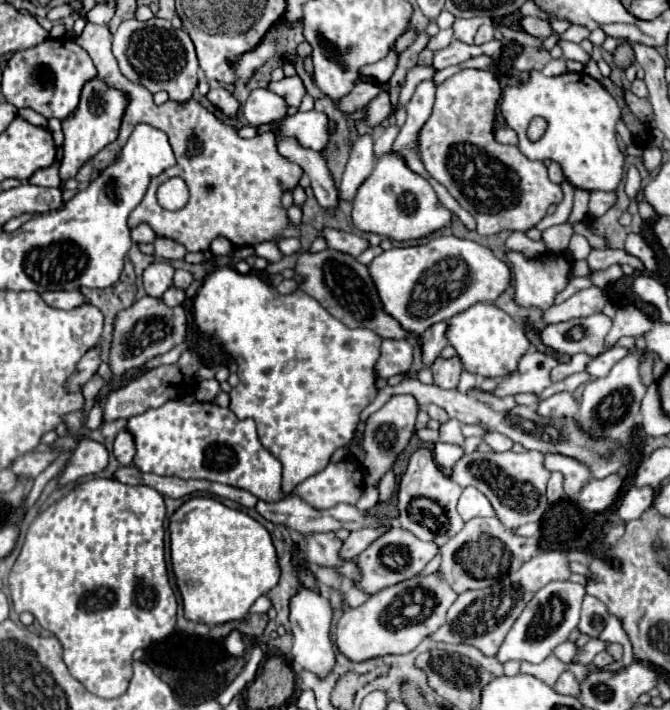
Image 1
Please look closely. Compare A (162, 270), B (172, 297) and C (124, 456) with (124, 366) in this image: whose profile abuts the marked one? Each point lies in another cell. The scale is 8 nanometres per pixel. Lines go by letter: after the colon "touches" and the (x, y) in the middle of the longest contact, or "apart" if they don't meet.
A: touches (152, 296)
B: touches (169, 306)
C: apart

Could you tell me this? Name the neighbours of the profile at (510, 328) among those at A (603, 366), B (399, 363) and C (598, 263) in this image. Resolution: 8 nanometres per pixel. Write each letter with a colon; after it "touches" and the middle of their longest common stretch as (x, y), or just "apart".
A: apart
B: apart
C: apart

